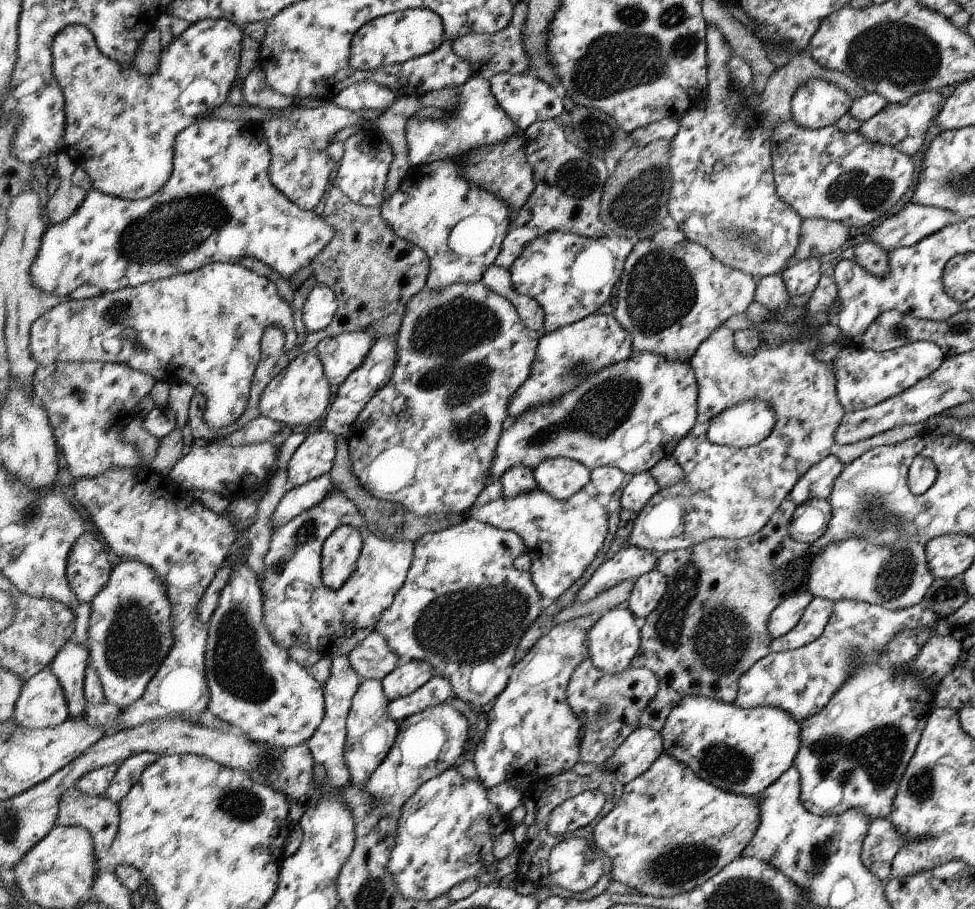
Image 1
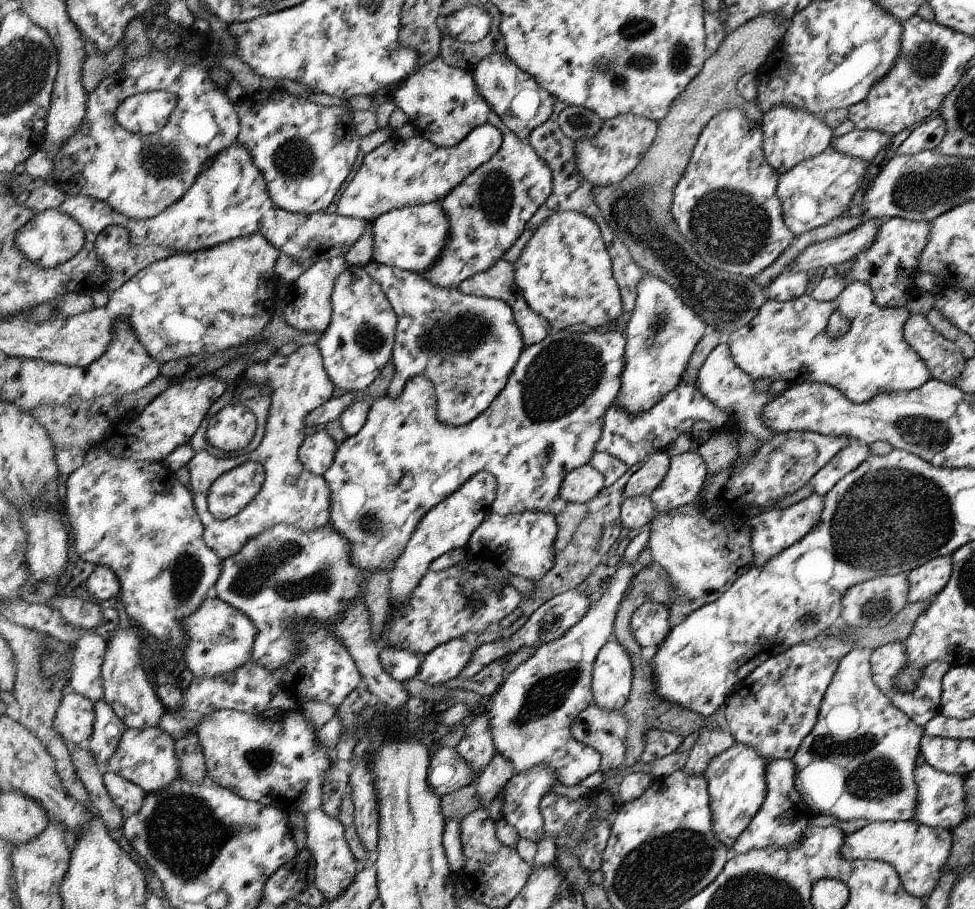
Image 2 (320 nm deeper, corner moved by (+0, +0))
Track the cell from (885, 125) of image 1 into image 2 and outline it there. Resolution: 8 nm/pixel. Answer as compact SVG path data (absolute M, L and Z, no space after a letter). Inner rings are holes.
M855 128L851 133L833 137L833 147L839 153L870 162L892 137L878 131L861 131Z

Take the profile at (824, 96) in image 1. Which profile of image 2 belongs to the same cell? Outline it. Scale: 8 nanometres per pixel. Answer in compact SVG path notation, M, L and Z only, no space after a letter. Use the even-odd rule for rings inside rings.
M781 104L764 114L760 123L764 127L765 159L780 175L792 171L802 161L824 153L833 142L833 130L824 123L823 118L798 109L790 109L787 105Z

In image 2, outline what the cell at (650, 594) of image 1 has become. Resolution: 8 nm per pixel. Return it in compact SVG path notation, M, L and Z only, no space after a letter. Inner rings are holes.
M645 602L631 616L631 631L640 647L660 646L672 626L670 610L662 603Z

